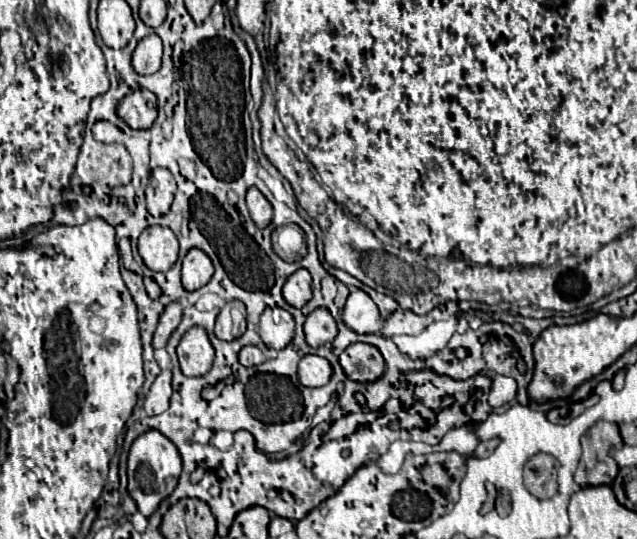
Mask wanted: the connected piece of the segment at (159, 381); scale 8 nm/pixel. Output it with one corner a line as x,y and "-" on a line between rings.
162,370
158,374
158,378
154,380
150,392
146,394
146,402
144,402
144,410
148,416
156,416
156,414
162,414
164,410
168,410
168,402
172,396
170,380
172,380
170,370

